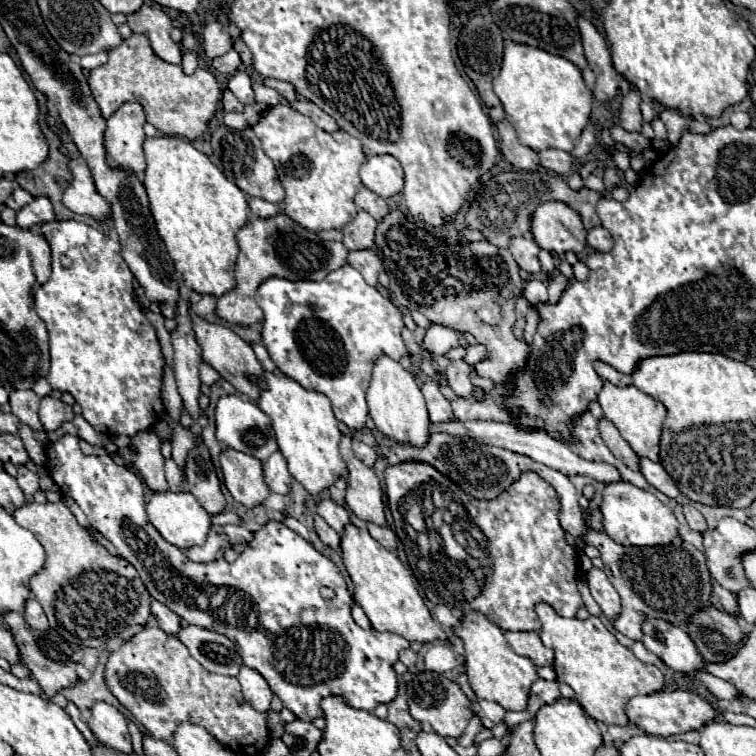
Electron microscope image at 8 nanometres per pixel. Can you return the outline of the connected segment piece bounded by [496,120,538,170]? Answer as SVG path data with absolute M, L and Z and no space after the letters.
M500 120L496 128L500 132L500 150L504 158L518 170L536 170L538 154L532 148L520 144L514 126L508 120Z

